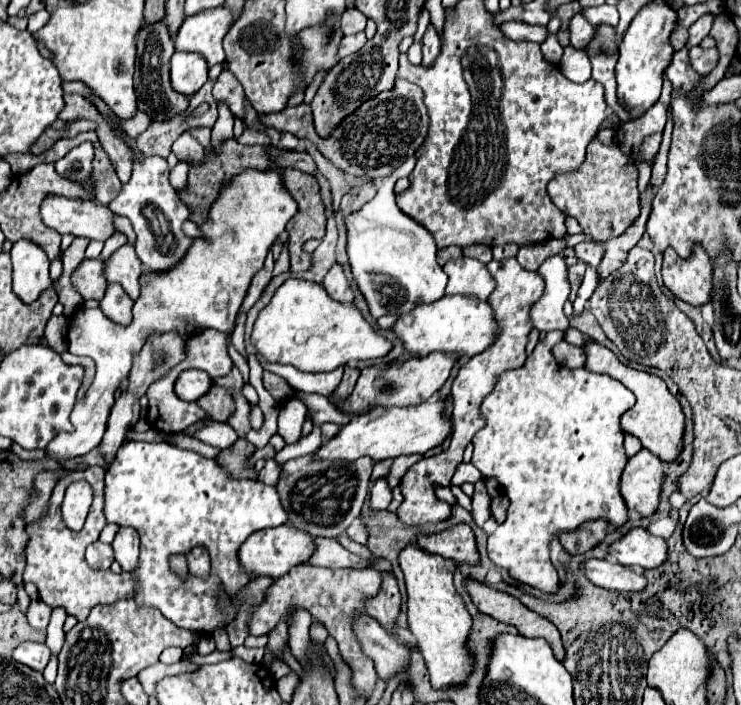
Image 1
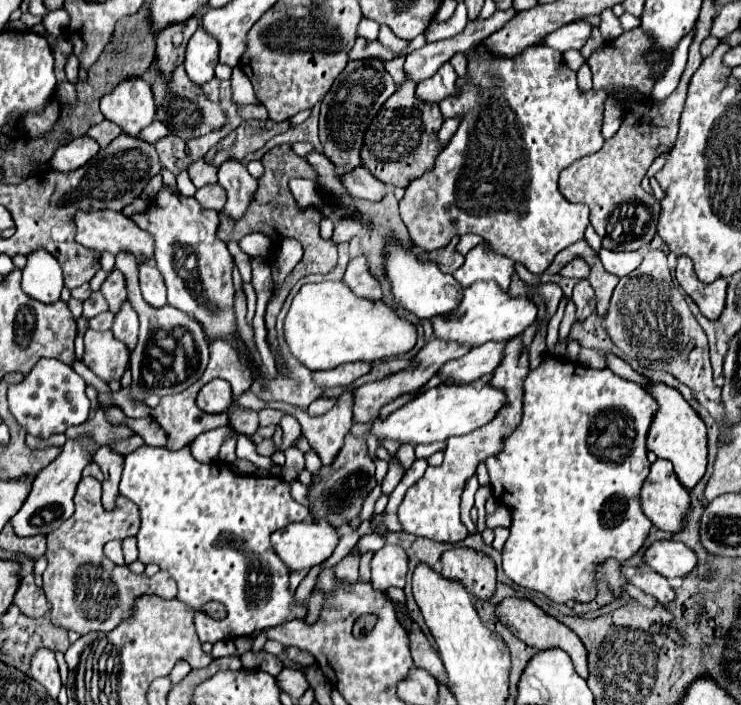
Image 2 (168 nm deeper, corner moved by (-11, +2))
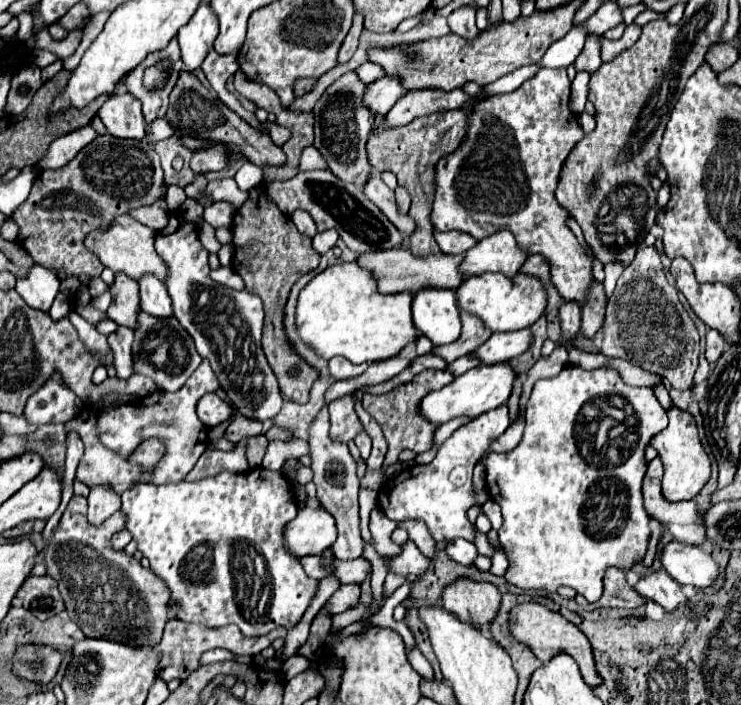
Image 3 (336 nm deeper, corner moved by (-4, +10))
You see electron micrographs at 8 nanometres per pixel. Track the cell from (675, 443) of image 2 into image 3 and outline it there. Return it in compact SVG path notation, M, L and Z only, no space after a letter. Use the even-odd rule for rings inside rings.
M671 406L667 410L667 416L669 416L669 426L661 430L657 436L653 436L649 444L659 452L659 458L663 460L663 470L665 470L663 492L667 500L691 500L699 494L703 484L709 480L709 474L711 474L709 456L701 446L695 418L689 412L683 412L677 406Z

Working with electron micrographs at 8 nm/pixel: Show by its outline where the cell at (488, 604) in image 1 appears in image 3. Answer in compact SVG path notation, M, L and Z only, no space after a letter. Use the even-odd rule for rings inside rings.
M523 602L523 604L517 604L515 608L511 608L509 622L511 622L509 630L511 630L513 638L517 642L527 644L541 662L549 660L551 656L555 656L557 652L563 650L569 656L573 656L573 660L579 664L581 676L589 686L601 684L601 678L597 678L597 670L595 670L595 664L593 664L593 652L591 652L591 644L589 644L587 636L575 624L565 620L561 614L551 612L549 608L545 608L537 602Z

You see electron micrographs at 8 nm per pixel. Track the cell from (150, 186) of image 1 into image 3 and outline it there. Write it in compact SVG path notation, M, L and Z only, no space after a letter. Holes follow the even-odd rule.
M171 212L167 226L157 230L155 236L155 248L167 264L165 288L173 300L173 314L193 336L197 352L211 362L235 410L261 422L269 420L281 410L283 398L261 350L263 304L247 289L233 290L209 278L209 252L199 240L199 224L187 222L179 212Z

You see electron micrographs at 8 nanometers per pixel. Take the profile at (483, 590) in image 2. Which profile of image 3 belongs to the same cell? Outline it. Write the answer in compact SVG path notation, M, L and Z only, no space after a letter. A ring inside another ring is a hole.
M457 578L443 588L443 608L473 624L489 624L499 608L501 594L489 582Z

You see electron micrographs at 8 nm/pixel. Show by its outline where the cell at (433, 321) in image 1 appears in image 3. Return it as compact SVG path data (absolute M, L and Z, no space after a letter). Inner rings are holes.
M481 274L469 276L457 288L457 306L463 312L469 312L483 320L491 332L509 332L523 330L531 326L545 310L547 296L543 284L535 276L519 274L517 278L507 278L505 274Z

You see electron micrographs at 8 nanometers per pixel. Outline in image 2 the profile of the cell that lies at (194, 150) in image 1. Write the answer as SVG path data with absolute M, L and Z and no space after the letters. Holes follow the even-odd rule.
M198 160L198 164L194 162L190 166L192 170L188 170L190 174L190 180L196 188L202 188L206 184L216 184L216 178L218 178L218 170L214 170L210 164L206 164L204 160Z

